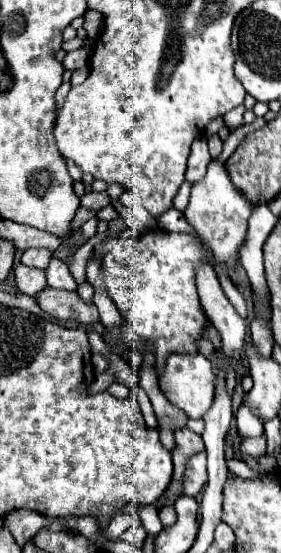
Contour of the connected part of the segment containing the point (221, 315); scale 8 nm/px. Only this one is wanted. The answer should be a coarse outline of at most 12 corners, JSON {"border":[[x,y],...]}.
{"border":[[211,267],[197,291],[221,335],[223,355],[243,353],[247,321],[229,303]]}

